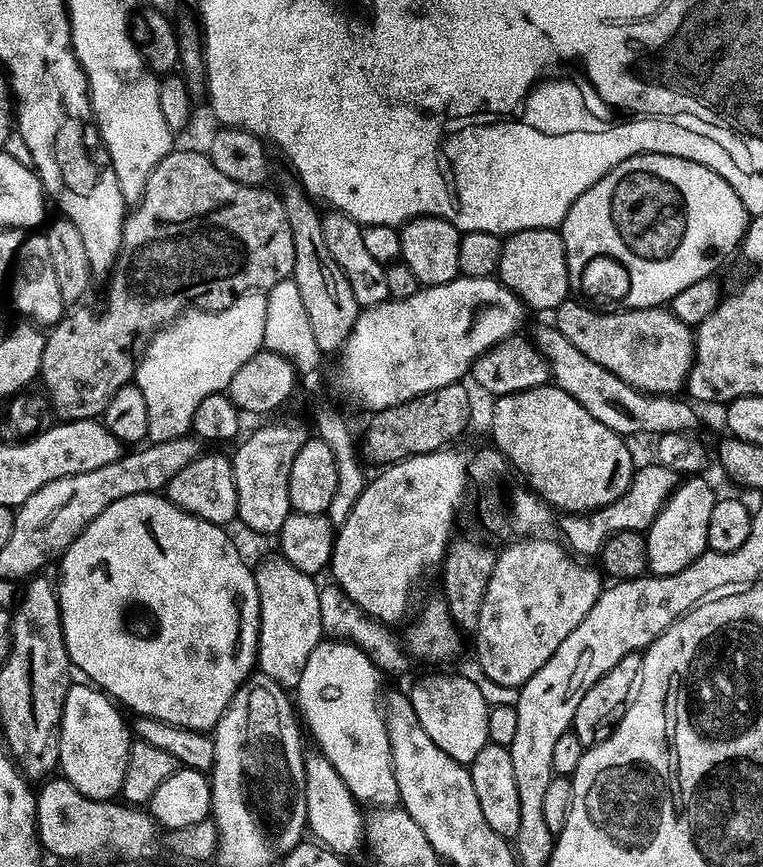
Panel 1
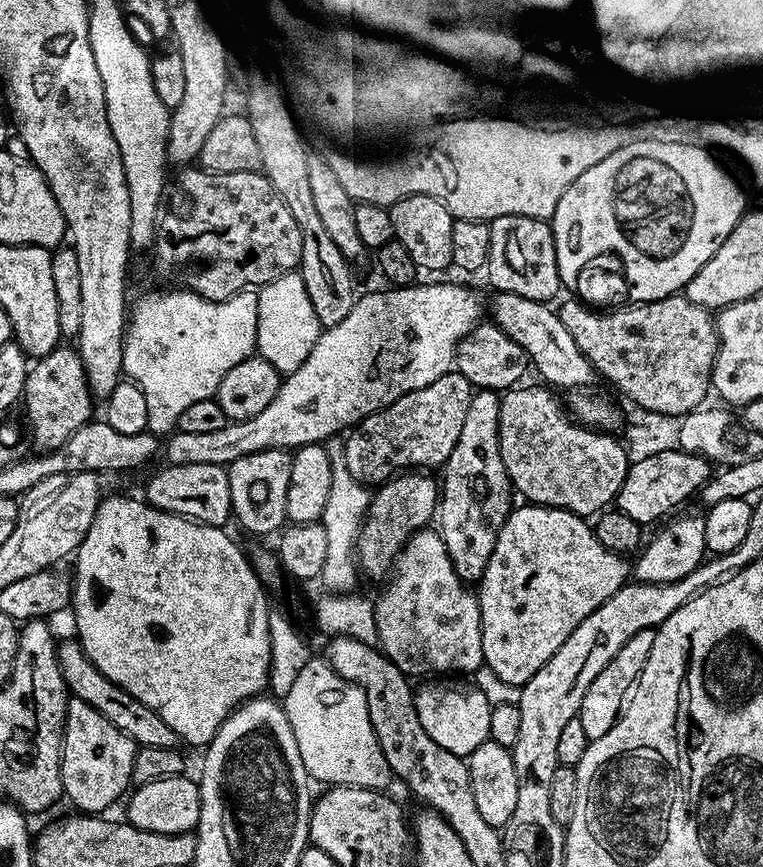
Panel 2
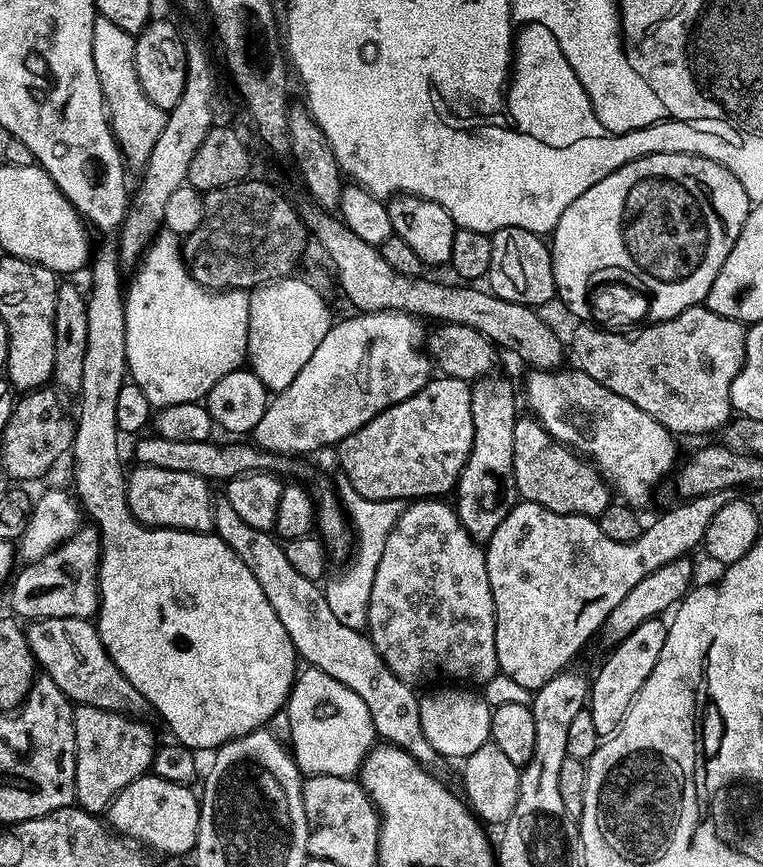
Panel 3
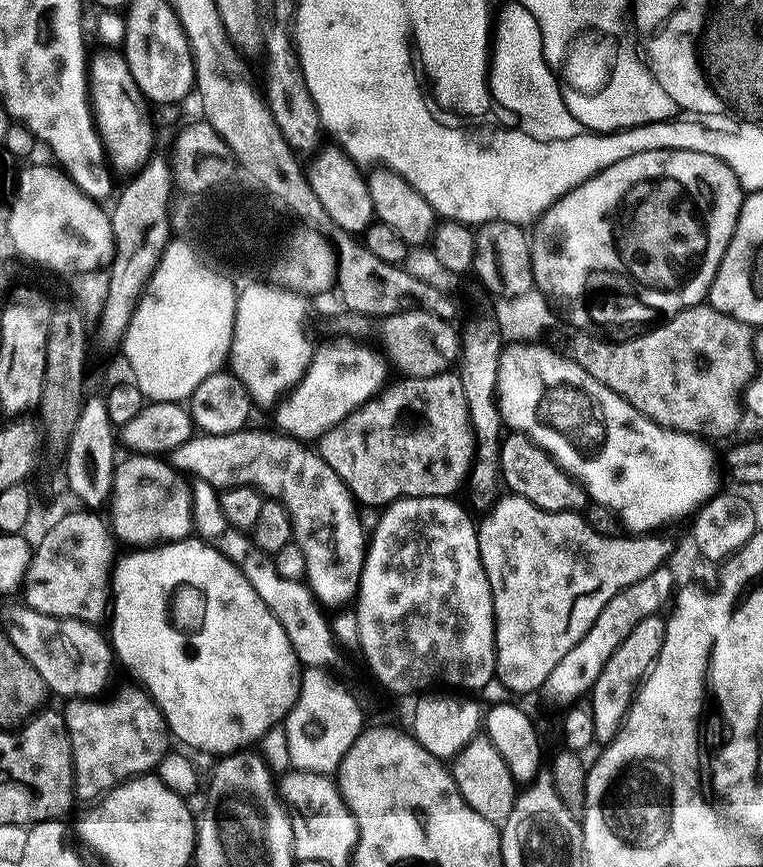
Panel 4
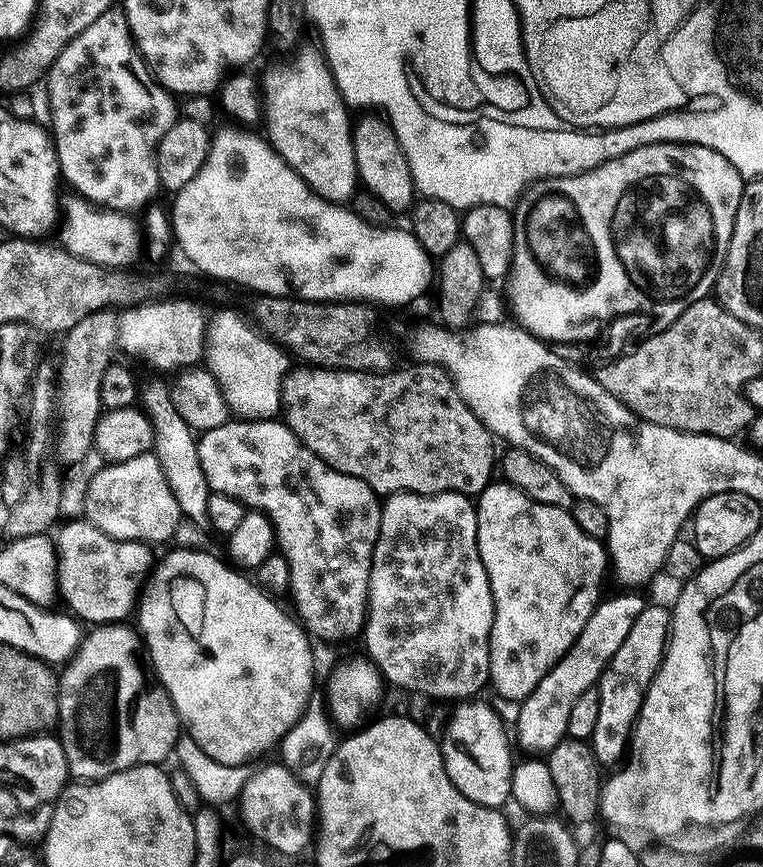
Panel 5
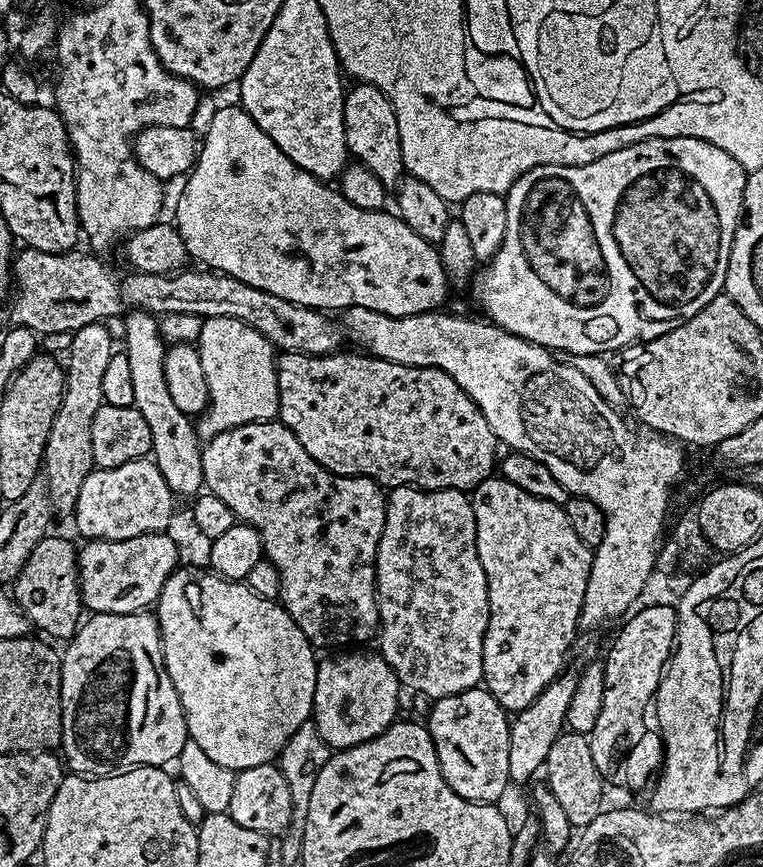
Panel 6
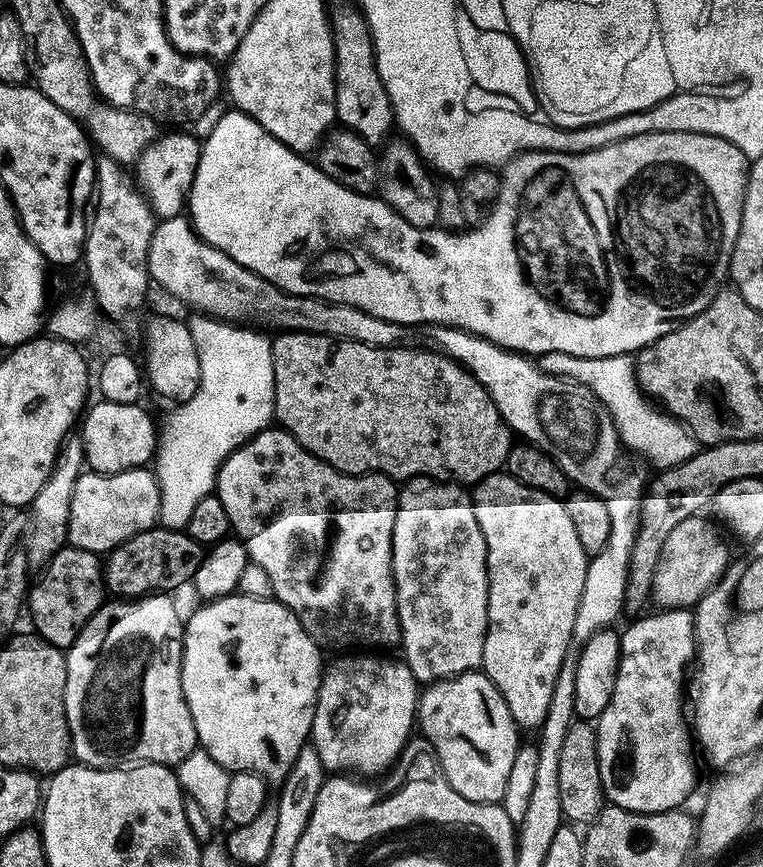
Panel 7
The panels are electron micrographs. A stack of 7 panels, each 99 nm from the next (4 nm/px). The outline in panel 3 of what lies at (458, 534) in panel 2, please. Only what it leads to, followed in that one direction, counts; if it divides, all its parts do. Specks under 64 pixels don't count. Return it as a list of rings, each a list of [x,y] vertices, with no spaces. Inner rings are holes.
[[[489,374],[486,376],[480,377],[479,380],[475,381],[471,385],[471,394],[470,394],[470,414],[474,420],[474,442],[470,446],[470,454],[466,458],[466,466],[462,471],[460,471],[460,477],[458,478],[458,482],[456,483],[456,487],[454,489],[454,497],[456,496],[456,500],[454,499],[454,507],[456,510],[456,516],[460,520],[464,529],[466,529],[469,535],[472,536],[472,539],[477,542],[487,542],[489,538],[491,538],[494,530],[498,528],[498,522],[502,522],[502,518],[506,516],[509,510],[514,507],[514,505],[518,502],[517,496],[518,493],[516,491],[516,483],[514,482],[514,476],[512,474],[512,450],[514,446],[514,426],[516,425],[518,419],[518,411],[516,412],[516,400],[518,404],[518,398],[512,394],[512,388],[507,384],[506,381],[503,380],[502,377],[496,376],[497,374]]]

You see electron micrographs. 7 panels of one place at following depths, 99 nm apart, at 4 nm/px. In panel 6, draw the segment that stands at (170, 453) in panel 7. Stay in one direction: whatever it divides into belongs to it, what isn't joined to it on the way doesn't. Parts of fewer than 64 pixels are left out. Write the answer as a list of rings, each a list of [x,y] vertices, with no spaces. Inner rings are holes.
[[[210,318],[201,323],[198,347],[208,386],[208,411],[198,420],[201,437],[211,438],[243,424],[263,424],[277,419],[278,356],[267,338],[234,318]]]

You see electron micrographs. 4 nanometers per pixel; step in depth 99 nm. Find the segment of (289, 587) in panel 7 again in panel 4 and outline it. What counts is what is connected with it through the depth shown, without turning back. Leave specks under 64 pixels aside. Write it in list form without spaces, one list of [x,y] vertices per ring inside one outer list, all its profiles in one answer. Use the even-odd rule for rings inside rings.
[[[253,426],[245,427],[238,432],[231,432],[230,434],[214,434],[209,436],[207,434],[193,434],[186,442],[182,442],[182,446],[178,446],[170,454],[170,463],[177,473],[187,474],[189,477],[197,480],[205,480],[210,482],[210,486],[217,490],[223,490],[225,488],[255,488],[261,496],[269,500],[277,500],[280,505],[284,507],[288,512],[288,518],[292,523],[292,538],[296,544],[298,550],[302,552],[302,558],[304,559],[304,580],[307,587],[310,589],[313,597],[325,609],[338,608],[334,610],[340,610],[343,604],[351,605],[355,601],[356,594],[360,590],[360,575],[364,569],[364,553],[366,551],[366,528],[364,532],[364,524],[360,521],[361,509],[358,507],[357,501],[354,499],[352,492],[342,482],[342,478],[338,478],[338,474],[334,474],[334,470],[330,470],[328,463],[320,457],[319,451],[313,450],[312,452],[307,443],[296,440],[293,436],[286,436],[279,430],[271,430],[272,432],[259,432],[258,429],[252,428]]]

